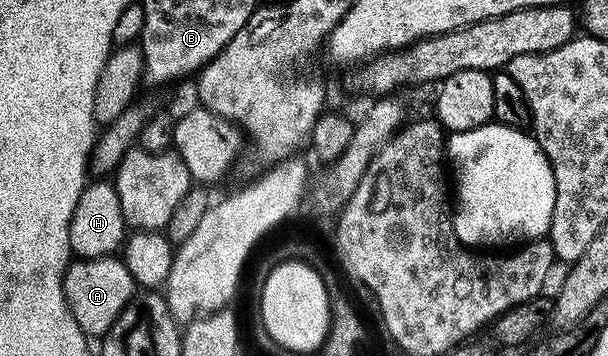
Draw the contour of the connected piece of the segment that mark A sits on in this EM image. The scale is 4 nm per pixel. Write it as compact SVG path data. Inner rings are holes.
M115 255L93 260L73 259L64 272L64 300L68 303L74 322L89 338L103 338L114 326L122 310L132 300L137 284L130 278L123 259Z

